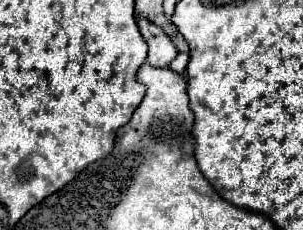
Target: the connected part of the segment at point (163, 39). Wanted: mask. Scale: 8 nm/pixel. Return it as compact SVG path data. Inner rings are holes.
M137 19L139 23L139 31L145 37L147 45L149 45L149 55L147 55L147 65L151 67L163 67L169 69L171 61L177 57L177 49L171 43L171 39L153 23L149 23L147 19Z

